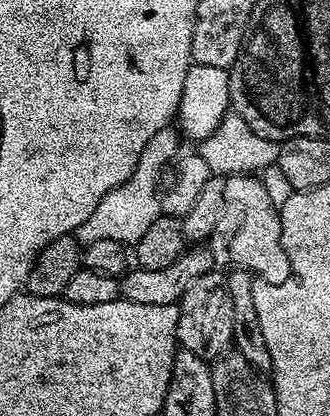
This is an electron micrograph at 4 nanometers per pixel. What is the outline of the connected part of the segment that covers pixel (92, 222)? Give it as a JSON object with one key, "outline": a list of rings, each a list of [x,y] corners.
{"outline":[[[173,127],[155,131],[154,137],[147,139],[147,147],[143,147],[135,171],[131,171],[131,175],[119,187],[103,195],[99,207],[91,211],[87,223],[78,227],[75,236],[82,246],[99,243],[99,239],[115,239],[129,247],[139,239],[143,239],[143,231],[147,231],[147,227],[151,227],[151,223],[155,223],[155,219],[162,216],[157,184],[161,181],[161,168],[178,156],[177,148],[181,145],[180,140],[182,141],[182,138],[178,130]]]}

